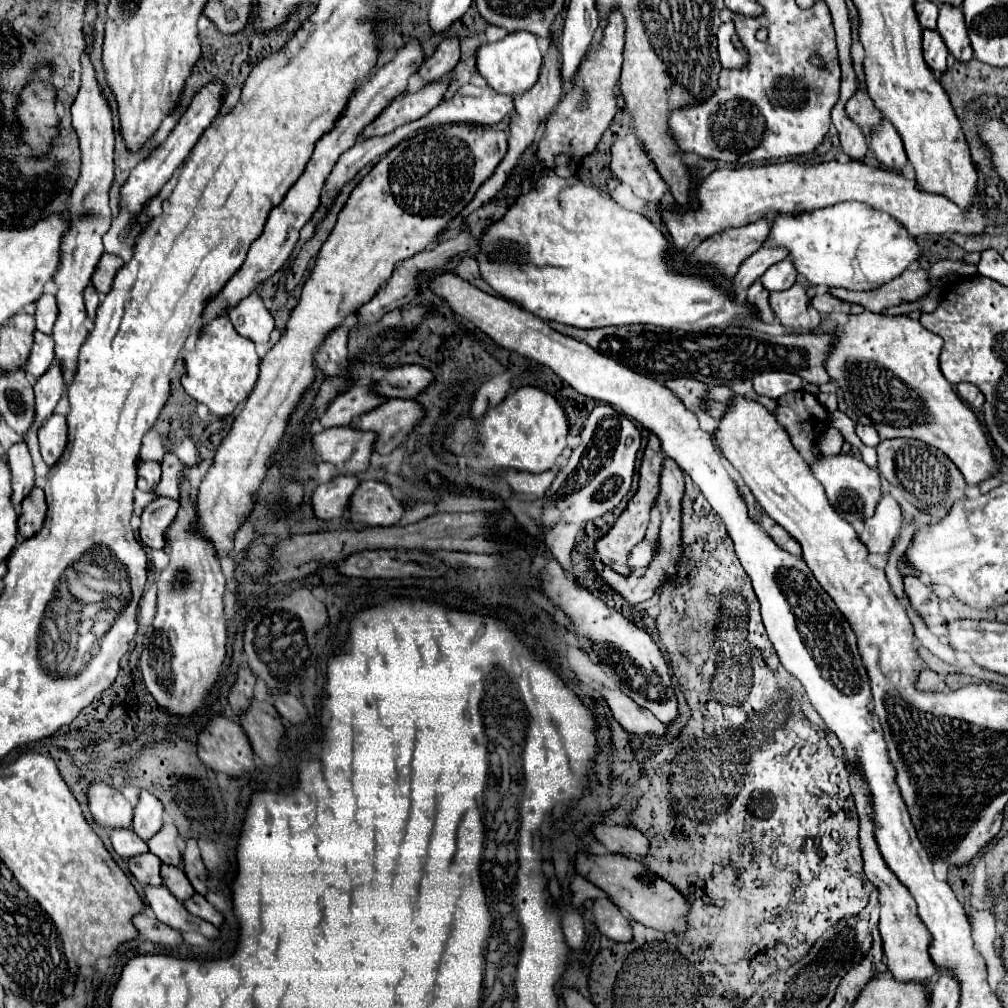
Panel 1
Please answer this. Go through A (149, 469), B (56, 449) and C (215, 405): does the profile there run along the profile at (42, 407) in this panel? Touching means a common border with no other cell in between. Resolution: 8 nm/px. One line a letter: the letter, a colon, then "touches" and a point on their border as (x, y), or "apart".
A: apart
B: touches (44, 422)
C: apart

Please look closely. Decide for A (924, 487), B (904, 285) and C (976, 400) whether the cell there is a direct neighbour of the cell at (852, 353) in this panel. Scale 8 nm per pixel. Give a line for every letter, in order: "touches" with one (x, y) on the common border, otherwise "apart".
A: touches (935, 448)
B: touches (873, 312)
C: touches (962, 399)

